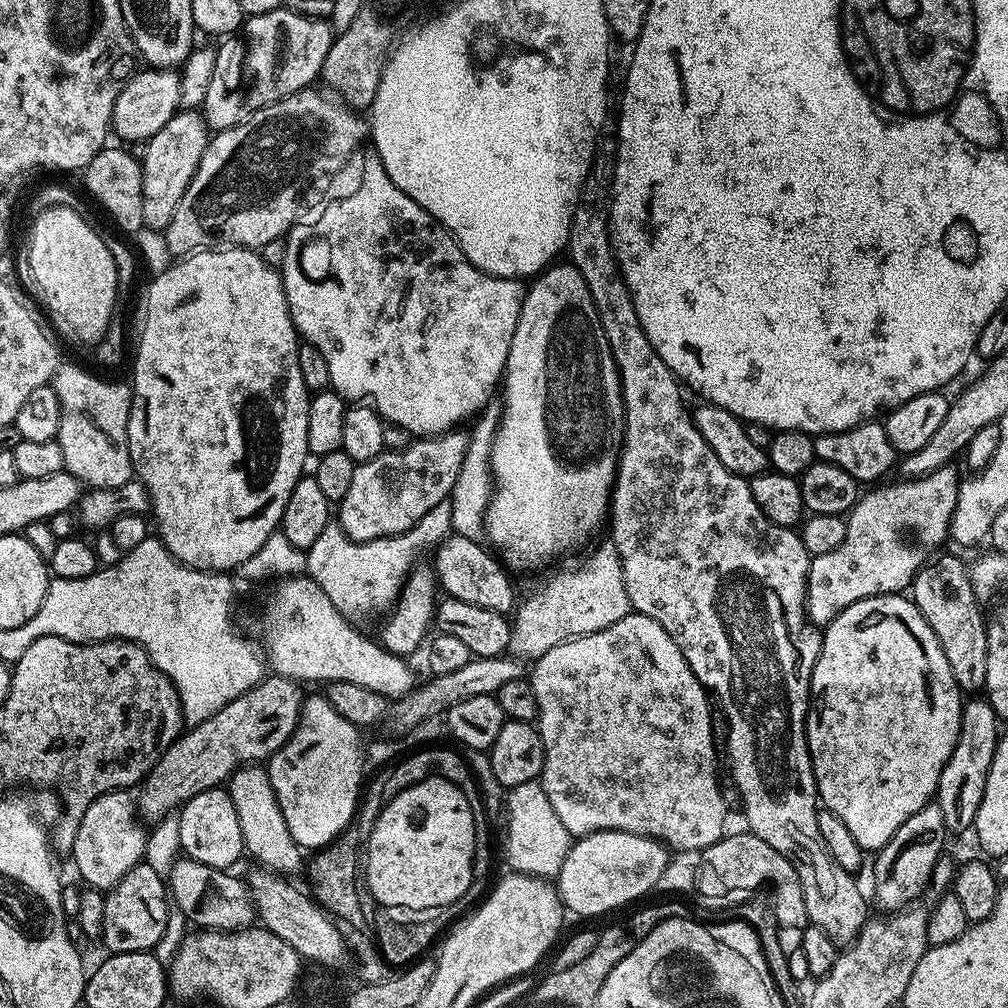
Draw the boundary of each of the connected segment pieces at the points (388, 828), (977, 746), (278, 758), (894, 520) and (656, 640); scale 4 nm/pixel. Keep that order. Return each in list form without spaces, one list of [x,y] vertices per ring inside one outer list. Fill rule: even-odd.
[[[439,776],[419,780],[406,790],[391,797],[380,812],[372,833],[368,836],[368,888],[377,905],[392,904],[421,905],[442,904],[447,900],[463,901],[472,885],[472,859],[474,858],[474,818],[470,806],[456,785]],[[440,791],[440,796],[428,792]]]
[[[987,699],[972,700],[960,710],[960,733],[954,750],[942,770],[940,787],[936,789],[935,799],[942,810],[942,822],[949,833],[964,832],[976,823],[978,806],[986,790],[986,774],[990,770],[992,755],[996,749],[998,717],[989,706]]]
[[[323,695],[303,701],[298,723],[292,737],[267,761],[268,779],[276,792],[282,818],[292,835],[292,841],[301,849],[323,850],[345,835],[356,816],[356,803],[360,800],[360,783],[364,780],[362,748],[356,745],[357,729],[346,718],[331,708]]]
[[[943,466],[928,475],[908,478],[905,484],[892,484],[889,488],[882,489],[873,500],[865,502],[864,509],[863,504],[862,507],[853,508],[847,517],[846,538],[840,543],[840,547],[835,552],[811,557],[808,589],[804,599],[807,619],[812,619],[819,626],[827,626],[842,613],[859,605],[856,604],[859,600],[868,600],[871,596],[888,598],[903,593],[911,585],[916,573],[937,555],[936,547],[943,540],[949,539],[948,527],[956,505],[957,487],[955,470],[952,466]]]
[[[639,614],[624,616],[611,629],[612,644],[606,644],[594,652],[590,642],[584,642],[581,648],[571,648],[571,643],[560,644],[550,650],[540,660],[531,665],[532,680],[530,691],[536,701],[538,713],[538,727],[544,749],[544,770],[542,783],[544,793],[568,831],[569,837],[588,838],[592,832],[628,832],[638,836],[645,836],[651,840],[680,852],[699,853],[712,844],[718,843],[725,835],[724,829],[724,796],[720,793],[720,784],[716,781],[716,748],[712,745],[712,712],[708,709],[709,693],[701,687],[688,665],[685,664],[682,654],[663,635],[658,634],[656,623],[650,618]]]

